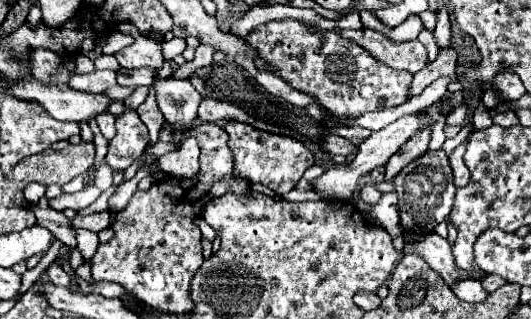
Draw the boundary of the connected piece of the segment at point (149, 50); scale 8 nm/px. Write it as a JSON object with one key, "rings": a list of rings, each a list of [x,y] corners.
{"rings":[[[118,22],[116,28],[121,33],[128,33],[134,37],[134,44],[116,52],[118,64],[124,68],[154,68],[160,70],[164,66],[162,42],[142,36],[138,29],[129,22]]]}

